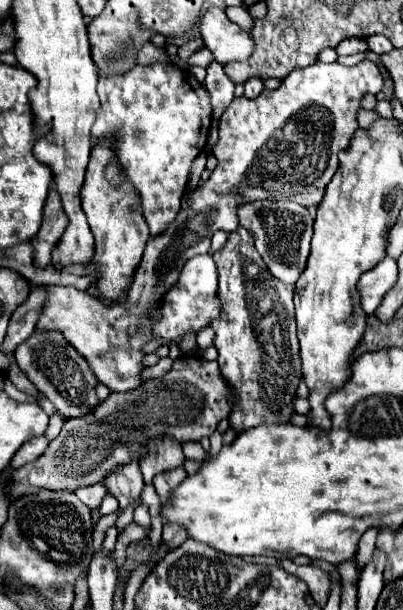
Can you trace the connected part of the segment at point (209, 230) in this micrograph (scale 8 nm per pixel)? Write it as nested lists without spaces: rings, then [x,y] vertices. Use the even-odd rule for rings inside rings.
[[[363,60],[355,66],[343,64],[325,64],[315,62],[303,70],[291,72],[287,80],[277,90],[263,90],[257,98],[249,100],[245,96],[233,98],[219,122],[219,142],[213,146],[213,156],[217,158],[217,168],[211,172],[207,182],[201,182],[193,194],[193,204],[187,210],[181,210],[171,228],[163,232],[163,236],[149,238],[145,246],[145,254],[141,266],[135,272],[135,280],[131,290],[127,292],[125,302],[119,304],[99,304],[91,294],[81,292],[73,286],[51,286],[51,304],[47,304],[47,312],[43,312],[43,320],[39,320],[39,328],[61,328],[67,340],[87,356],[95,376],[111,388],[111,392],[129,392],[139,388],[145,380],[141,378],[143,366],[143,346],[153,340],[153,324],[161,320],[161,302],[163,296],[175,286],[179,280],[179,272],[191,256],[207,254],[211,246],[211,236],[217,230],[233,232],[239,226],[235,216],[235,204],[247,200],[291,200],[303,206],[315,206],[321,202],[327,184],[339,170],[339,152],[343,152],[353,134],[357,132],[357,112],[361,110],[361,100],[365,94],[379,94],[385,86],[381,70],[371,60]]]

